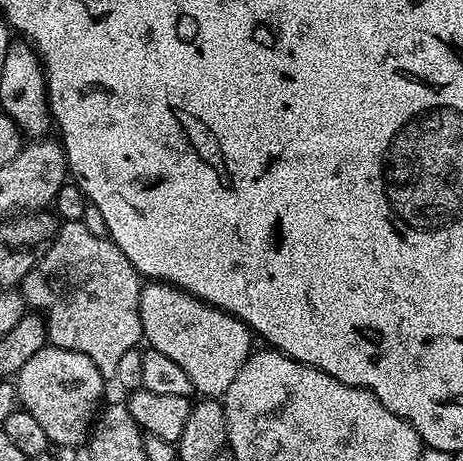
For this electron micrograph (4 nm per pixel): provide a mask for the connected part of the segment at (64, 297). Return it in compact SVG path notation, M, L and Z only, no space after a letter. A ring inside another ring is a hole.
M86 221L66 222L55 231L39 262L23 277L23 299L47 324L50 345L81 352L105 376L114 376L124 352L136 349L143 338L139 291L141 276L125 252L102 233L94 234Z

